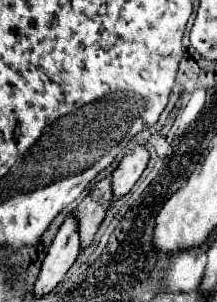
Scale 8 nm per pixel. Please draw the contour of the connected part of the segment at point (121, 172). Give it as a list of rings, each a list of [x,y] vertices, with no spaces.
[[[136,144],[118,164],[118,168],[112,172],[112,190],[114,190],[114,202],[130,192],[130,188],[136,184],[140,174],[144,172],[148,164],[148,146]]]

